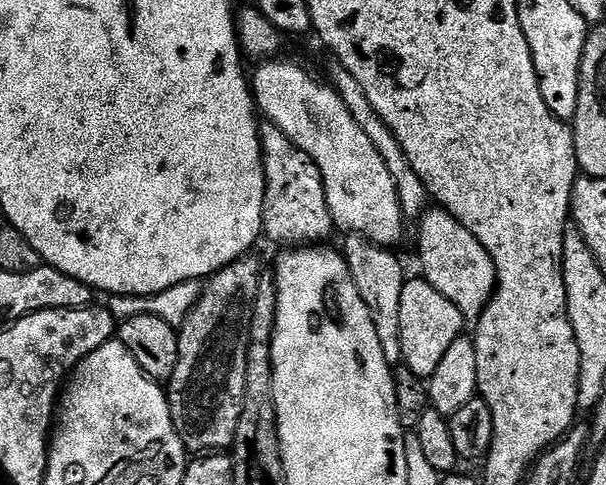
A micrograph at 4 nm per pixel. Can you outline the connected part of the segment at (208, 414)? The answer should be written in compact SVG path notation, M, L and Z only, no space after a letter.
M254 256L237 258L209 279L201 300L195 304L178 330L178 359L176 372L168 383L168 397L174 427L191 455L222 452L234 445L236 428L240 424L240 412L246 399L246 353L250 342L252 304L256 304L259 277L260 269L258 270L258 262Z

